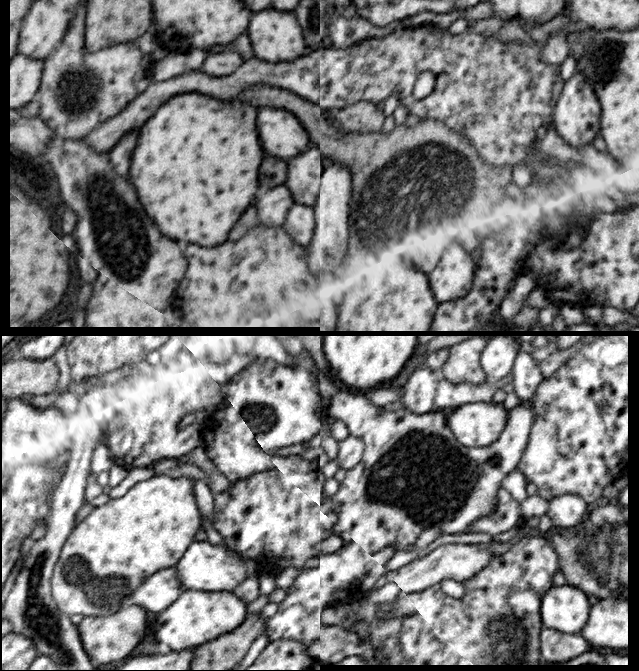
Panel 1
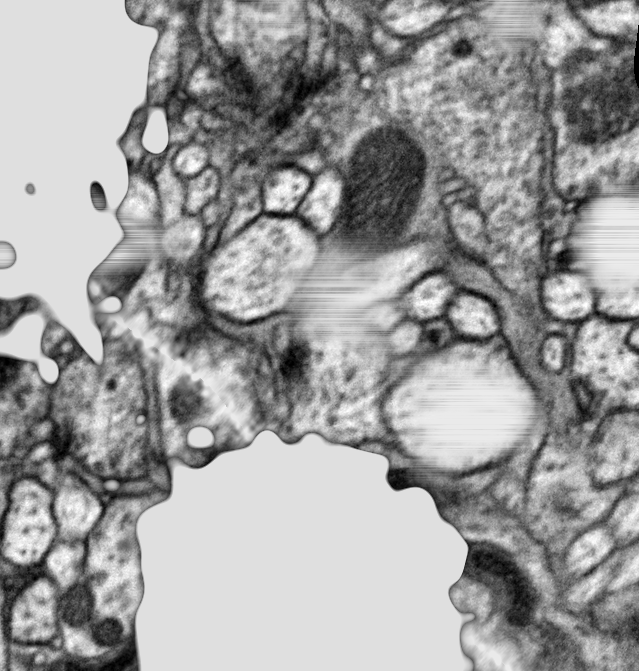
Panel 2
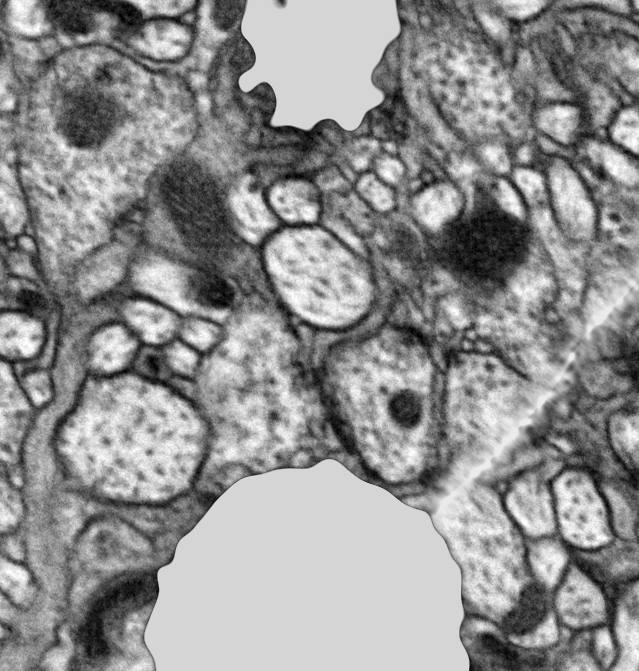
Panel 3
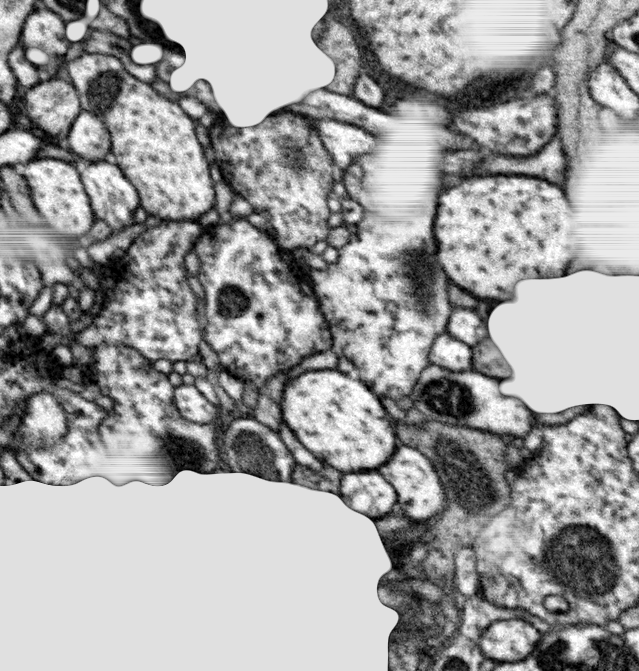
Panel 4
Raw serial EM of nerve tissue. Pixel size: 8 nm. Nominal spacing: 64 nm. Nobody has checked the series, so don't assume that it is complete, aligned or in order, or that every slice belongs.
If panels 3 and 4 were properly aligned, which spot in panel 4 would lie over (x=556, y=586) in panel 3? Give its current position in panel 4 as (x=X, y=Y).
(x=77, y=119)

